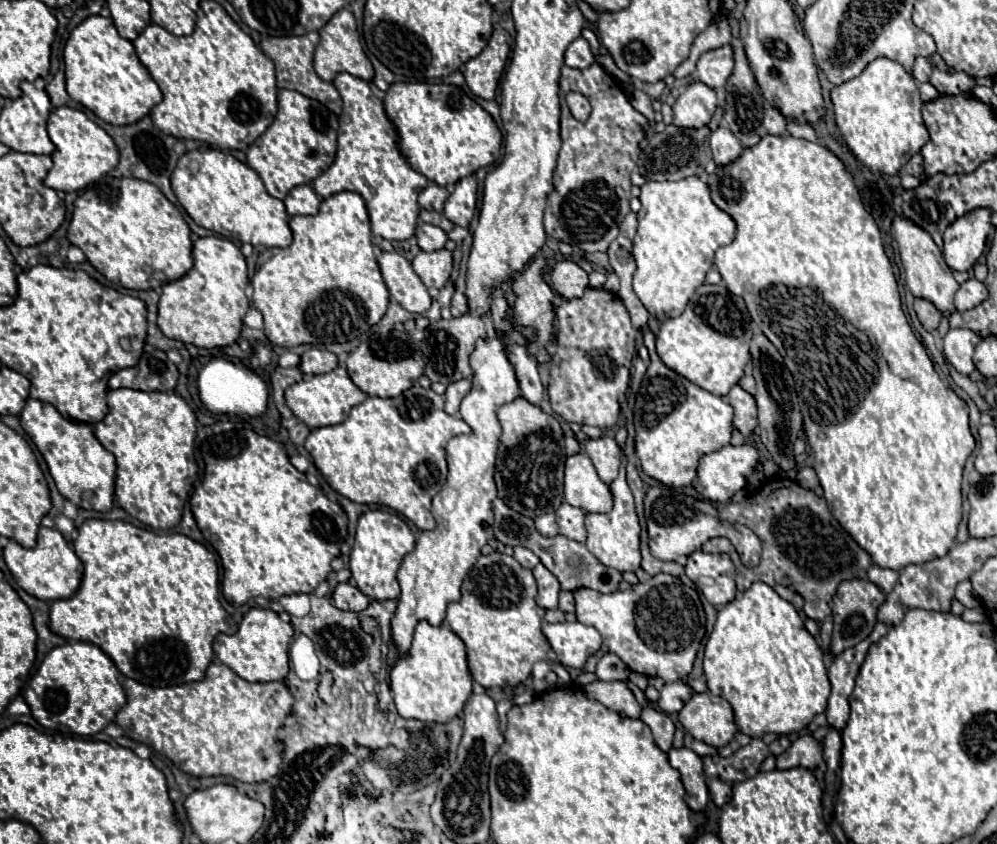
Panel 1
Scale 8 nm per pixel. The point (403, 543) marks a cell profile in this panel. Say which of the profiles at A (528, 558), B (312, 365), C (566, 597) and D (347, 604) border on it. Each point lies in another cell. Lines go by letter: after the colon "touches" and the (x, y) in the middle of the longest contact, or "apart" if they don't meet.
A: apart
B: apart
C: apart
D: touches (359, 588)

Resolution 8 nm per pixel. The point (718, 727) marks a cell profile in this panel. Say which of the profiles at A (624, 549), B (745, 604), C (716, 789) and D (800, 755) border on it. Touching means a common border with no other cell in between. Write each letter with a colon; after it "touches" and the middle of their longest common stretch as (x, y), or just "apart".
A: apart
B: touches (729, 704)
C: apart
D: apart

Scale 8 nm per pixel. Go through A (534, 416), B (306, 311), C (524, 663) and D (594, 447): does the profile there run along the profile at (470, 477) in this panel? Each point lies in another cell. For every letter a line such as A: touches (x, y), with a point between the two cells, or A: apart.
A: touches (500, 432)
B: apart
C: touches (460, 589)
D: apart

